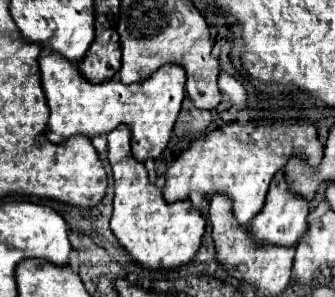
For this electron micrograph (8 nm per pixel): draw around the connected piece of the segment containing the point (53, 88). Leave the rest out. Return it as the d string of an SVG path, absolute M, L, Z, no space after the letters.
M56 52L40 56L40 70L42 88L50 108L50 122L46 128L50 142L60 144L74 134L86 134L92 138L114 130L118 124L128 124L132 130L132 154L136 160L146 162L148 158L158 158L166 148L186 92L186 72L182 66L164 64L146 80L130 86L124 86L118 80L94 84L80 74L76 64L64 60Z

